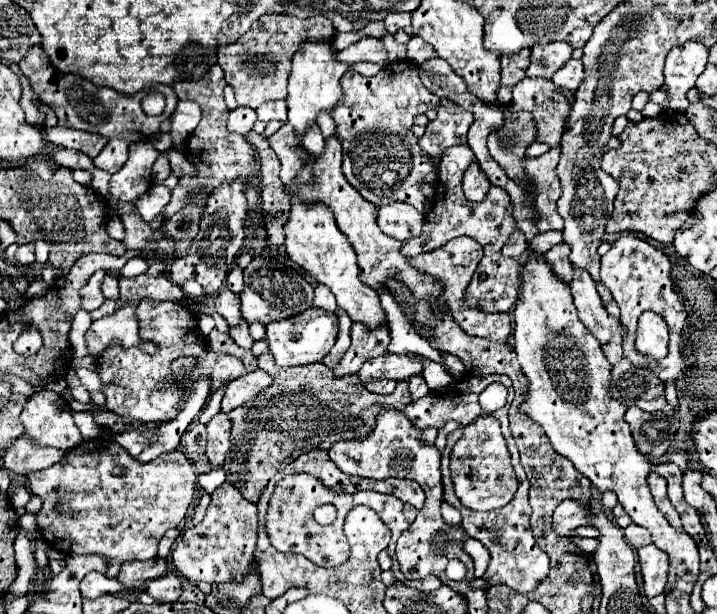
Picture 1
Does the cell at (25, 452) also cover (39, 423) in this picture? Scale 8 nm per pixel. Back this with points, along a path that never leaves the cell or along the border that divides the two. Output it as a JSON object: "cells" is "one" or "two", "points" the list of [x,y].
{"cells":"two","points":[[24,434],[31,440],[31,443],[33,445],[36,445],[37,447],[56,447],[57,449],[67,450],[68,452]]}

